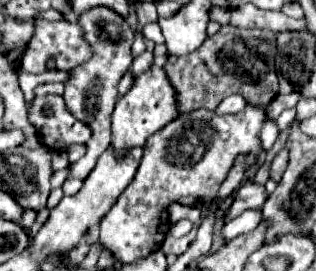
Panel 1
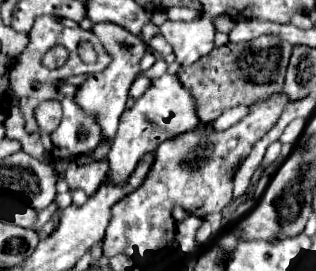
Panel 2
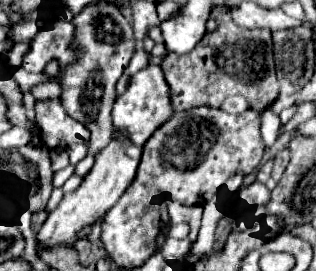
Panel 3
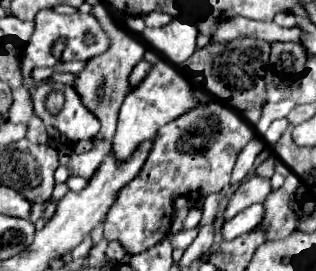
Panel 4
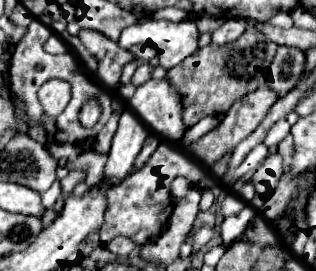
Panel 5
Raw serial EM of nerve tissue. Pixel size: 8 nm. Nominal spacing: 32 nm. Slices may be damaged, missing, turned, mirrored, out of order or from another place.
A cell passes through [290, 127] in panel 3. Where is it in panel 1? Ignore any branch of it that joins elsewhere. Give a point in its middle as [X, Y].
[306, 108]

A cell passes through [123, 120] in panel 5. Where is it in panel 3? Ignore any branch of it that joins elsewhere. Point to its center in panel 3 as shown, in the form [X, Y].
[146, 105]

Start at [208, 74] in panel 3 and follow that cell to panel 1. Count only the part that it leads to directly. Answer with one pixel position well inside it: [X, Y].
[243, 61]

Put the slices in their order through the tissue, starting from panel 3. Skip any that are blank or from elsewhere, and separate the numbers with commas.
3, 1, 4, 2, 5

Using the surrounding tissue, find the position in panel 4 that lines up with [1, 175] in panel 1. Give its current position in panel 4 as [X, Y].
[6, 170]

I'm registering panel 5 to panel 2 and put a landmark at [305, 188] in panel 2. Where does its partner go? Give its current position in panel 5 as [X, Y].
[305, 201]

